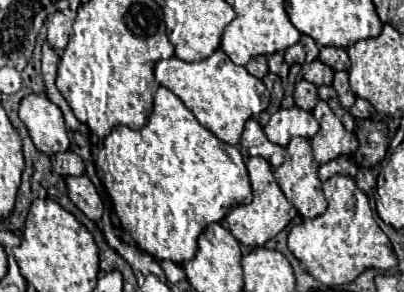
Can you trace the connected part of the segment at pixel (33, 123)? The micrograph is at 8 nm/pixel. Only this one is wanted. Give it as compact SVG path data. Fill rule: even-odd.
M27 94L19 106L19 118L27 126L37 150L47 156L69 150L63 112L43 94Z

